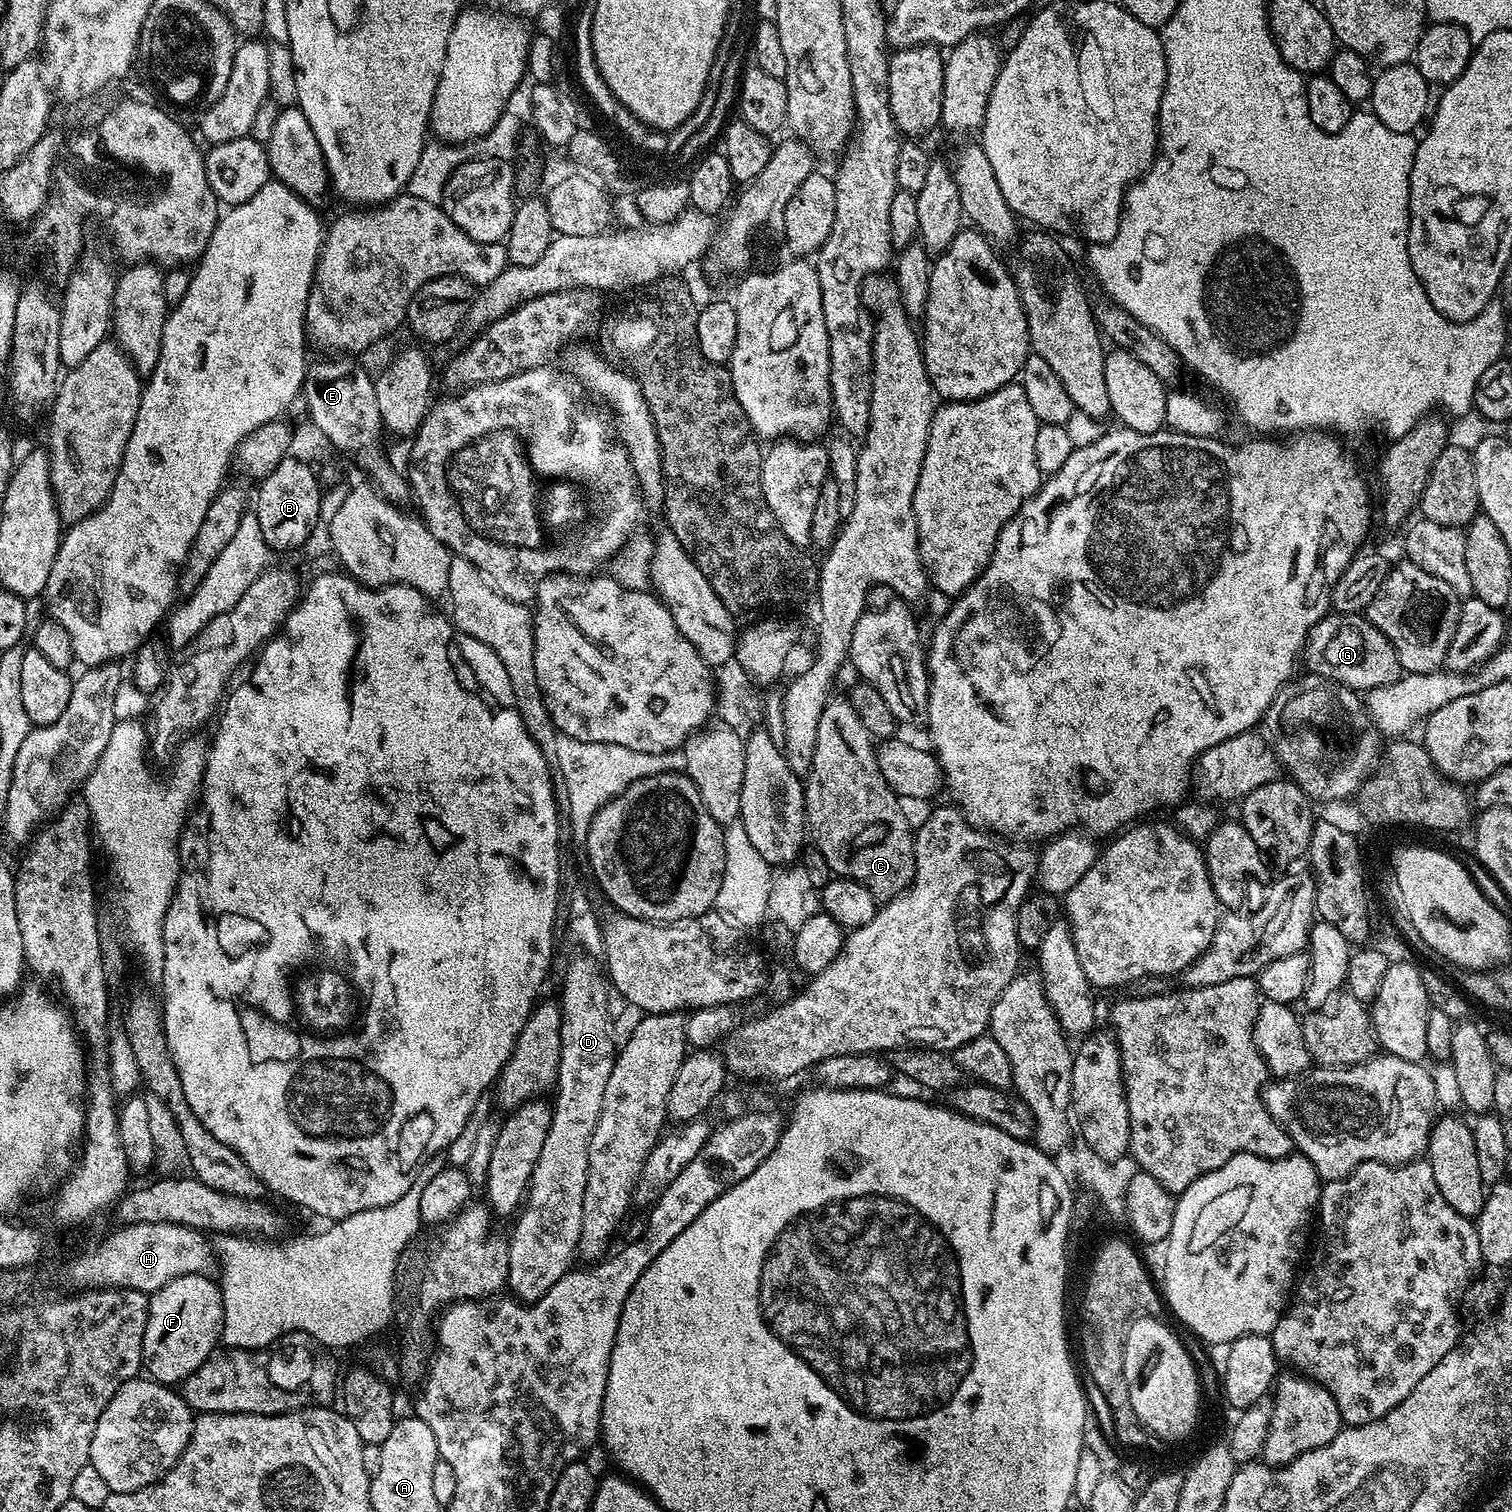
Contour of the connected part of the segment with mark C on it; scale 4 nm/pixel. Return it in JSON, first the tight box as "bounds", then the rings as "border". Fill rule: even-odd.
{"bounds":[803,694,916,902],"border":[[[839,694],[833,695],[822,710],[822,718],[818,722],[818,742],[816,749],[812,755],[812,765],[808,771],[806,779],[803,781],[804,786],[804,818],[806,821],[807,831],[810,833],[810,840],[816,843],[816,848],[820,851],[822,859],[828,863],[828,868],[837,877],[845,880],[853,880],[862,886],[866,886],[866,890],[870,890],[870,894],[874,894],[874,898],[878,902],[887,902],[895,898],[898,894],[902,894],[912,885],[914,878],[914,870],[916,869],[916,842],[914,839],[913,825],[908,825],[908,820],[904,817],[904,812],[900,809],[901,801],[898,799],[892,787],[886,782],[886,778],[882,778],[882,770],[878,770],[878,762],[876,761],[876,748],[874,740],[868,737],[868,728],[860,721],[860,716],[856,713],[856,708],[844,696]]]}

